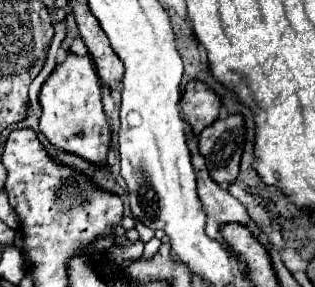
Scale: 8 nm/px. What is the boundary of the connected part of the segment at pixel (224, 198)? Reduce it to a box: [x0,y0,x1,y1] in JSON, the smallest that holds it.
[187,126,251,242]

